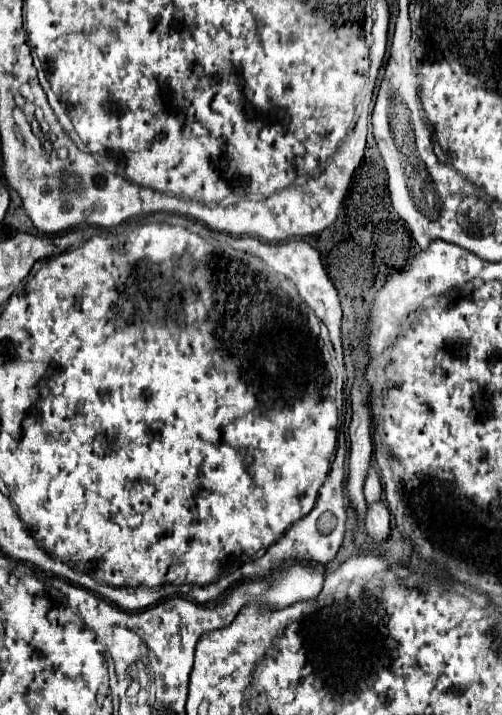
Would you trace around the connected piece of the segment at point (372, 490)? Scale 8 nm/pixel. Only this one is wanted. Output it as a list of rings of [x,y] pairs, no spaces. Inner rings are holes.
[[[369,466],[369,472],[367,472],[367,478],[365,478],[365,498],[367,502],[375,502],[375,500],[381,500],[381,480],[379,480],[379,474],[373,466]]]

